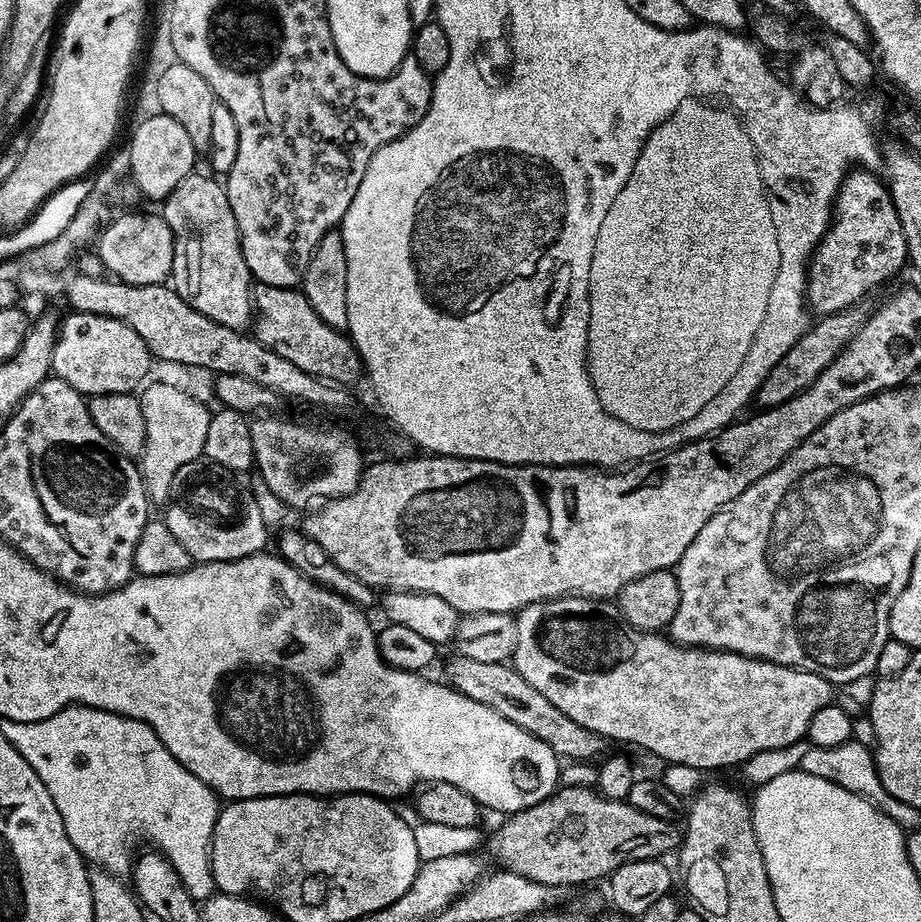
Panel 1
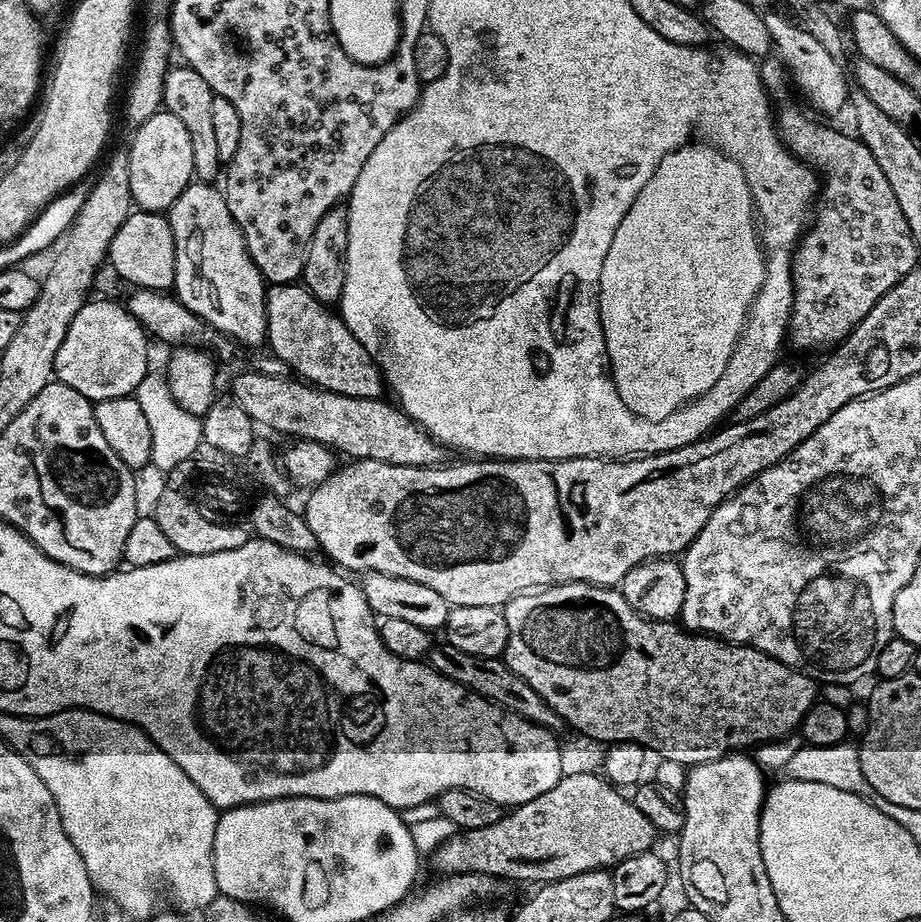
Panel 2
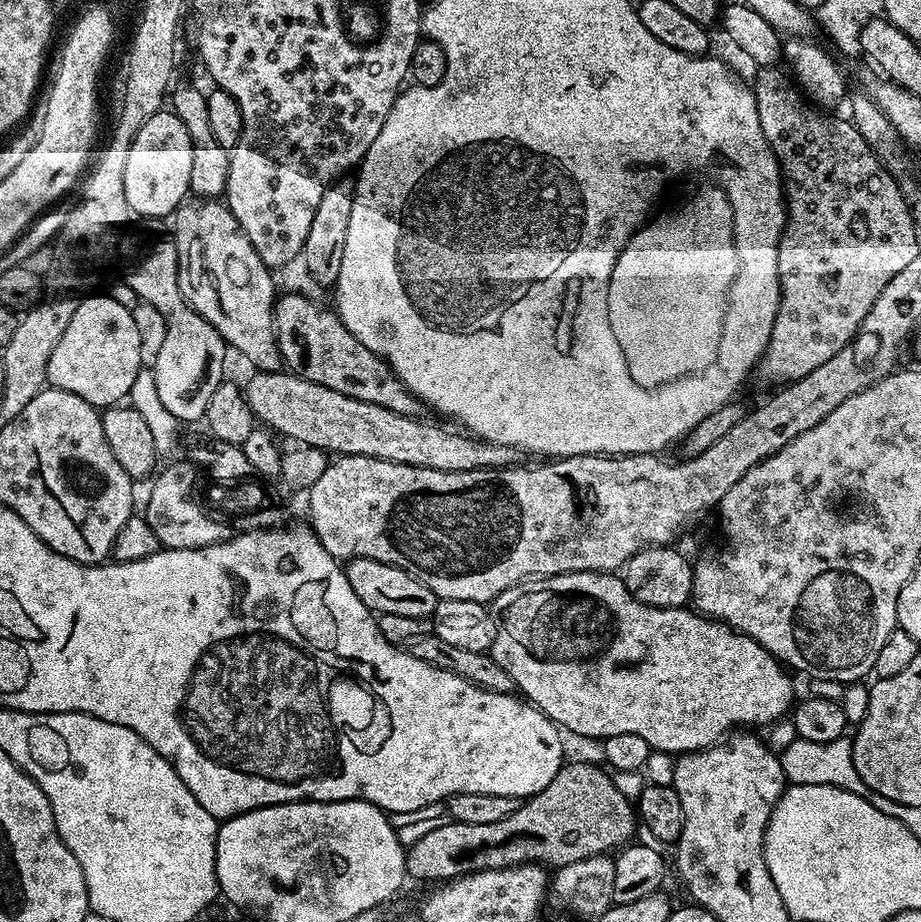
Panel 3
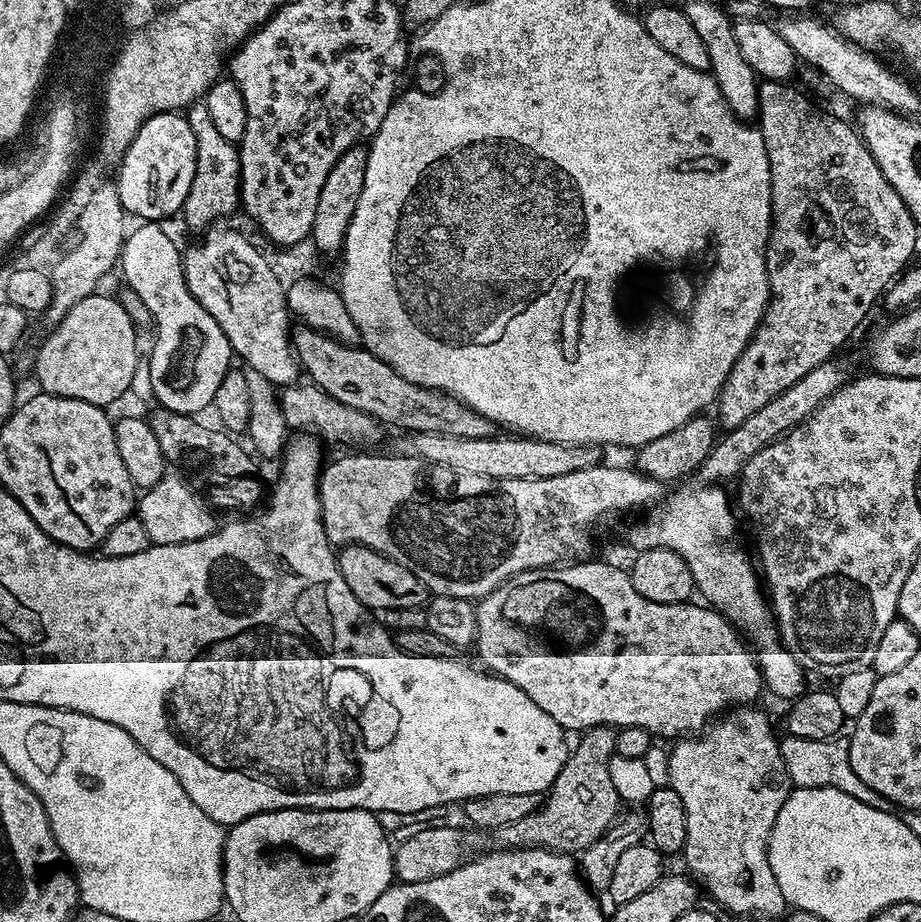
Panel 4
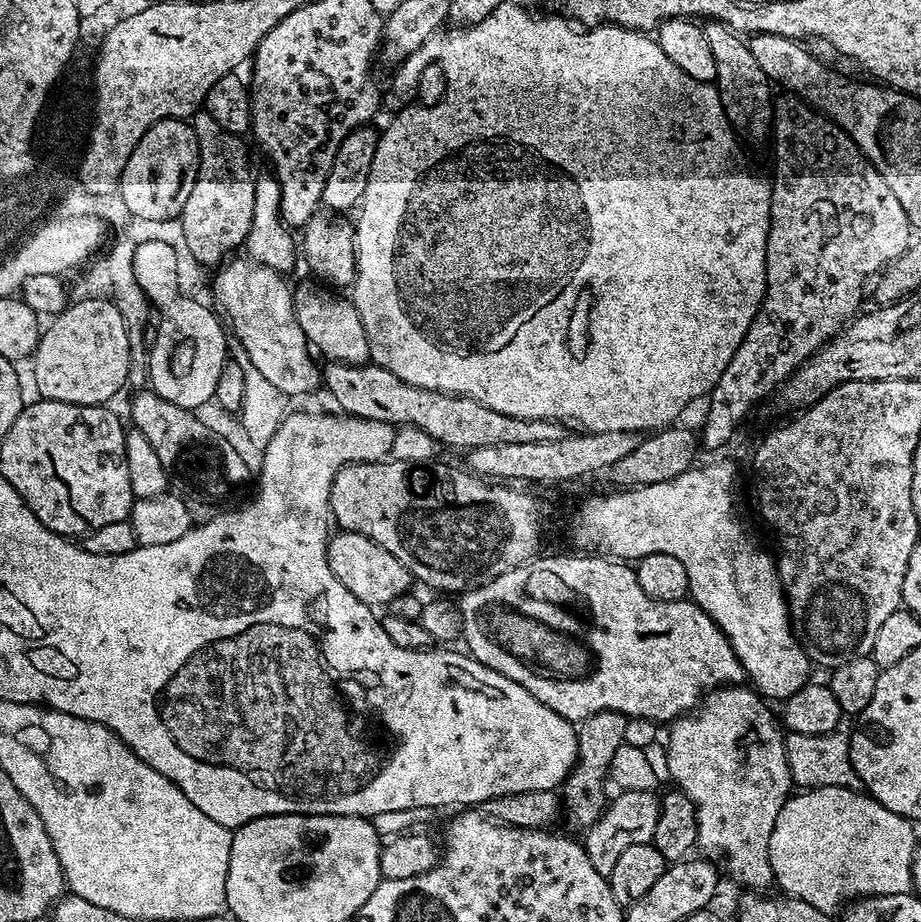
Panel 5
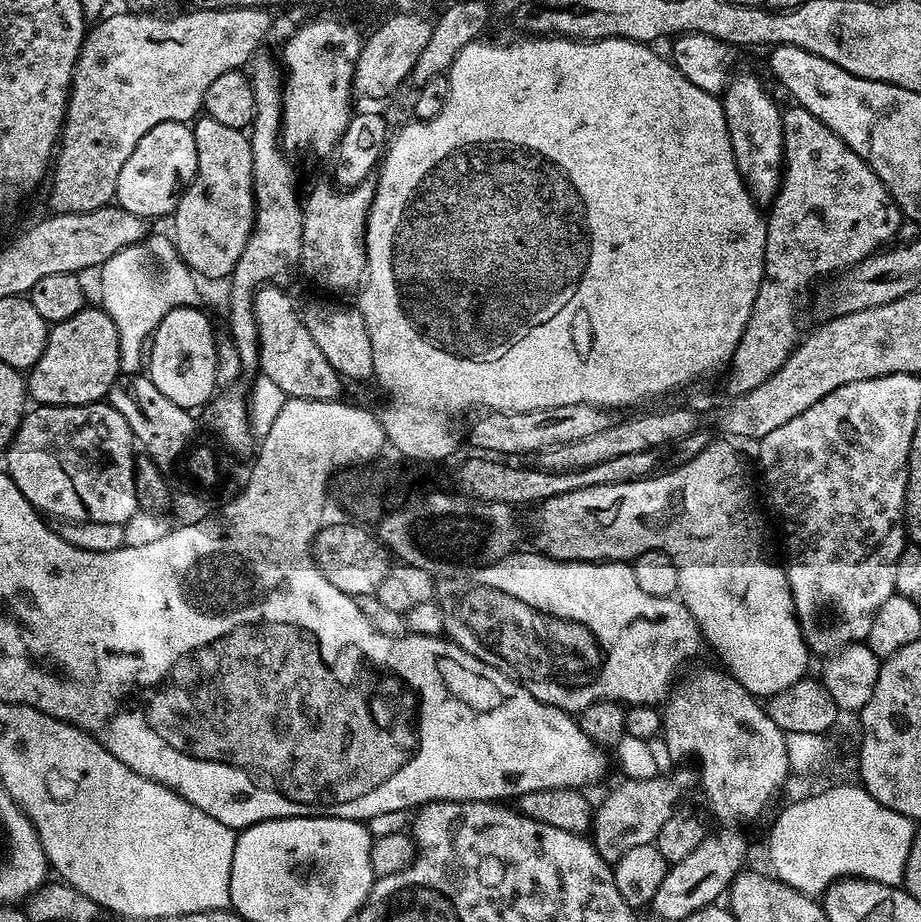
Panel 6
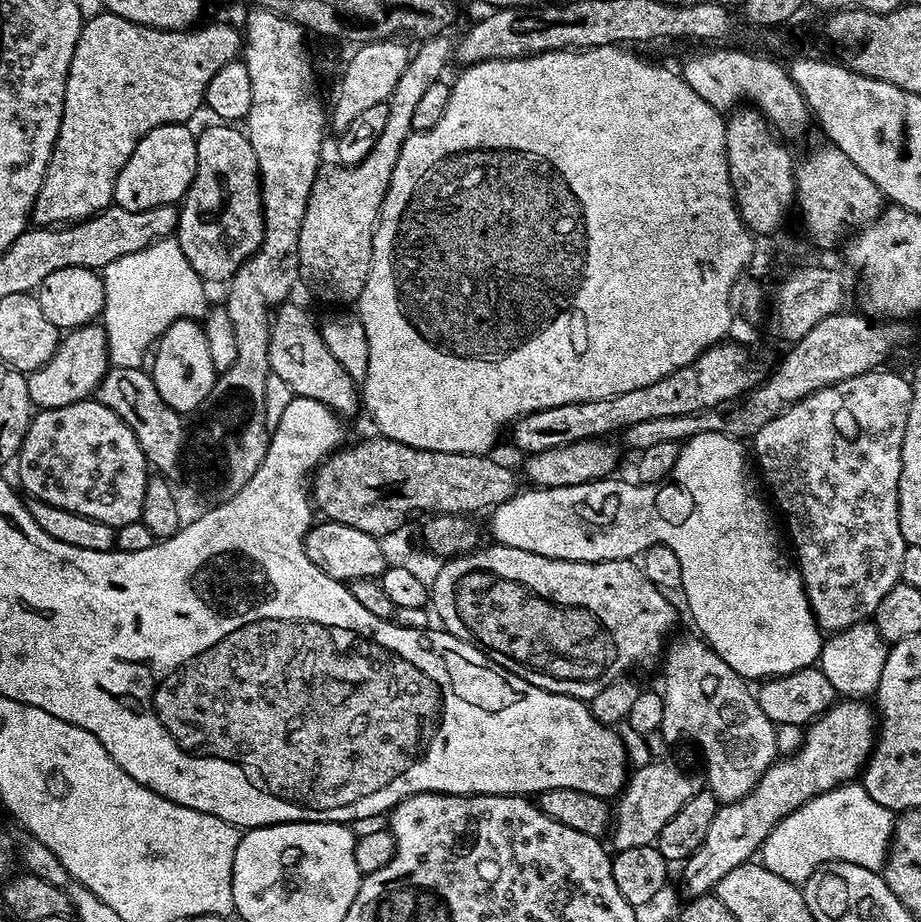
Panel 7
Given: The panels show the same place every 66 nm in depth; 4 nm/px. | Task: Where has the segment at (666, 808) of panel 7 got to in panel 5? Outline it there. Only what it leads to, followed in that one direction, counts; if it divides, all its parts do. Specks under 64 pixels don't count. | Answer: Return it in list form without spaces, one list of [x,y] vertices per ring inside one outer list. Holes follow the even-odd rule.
[[[623,790],[616,795],[618,796],[613,801],[611,799],[605,805],[604,812],[599,819],[591,827],[585,829],[582,838],[587,857],[593,863],[594,870],[606,877],[613,872],[614,863],[618,862],[618,857],[623,850],[627,847],[651,843],[660,813],[659,797],[651,790]]]

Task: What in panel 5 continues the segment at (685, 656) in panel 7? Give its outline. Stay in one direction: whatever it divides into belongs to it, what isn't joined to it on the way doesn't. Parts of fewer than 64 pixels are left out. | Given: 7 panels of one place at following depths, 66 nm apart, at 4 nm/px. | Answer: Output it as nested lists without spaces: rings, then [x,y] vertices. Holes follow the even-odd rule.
[[[725,686],[723,688],[714,688],[710,692],[704,693],[699,704],[692,709],[691,712],[685,712],[684,715],[671,721],[668,732],[668,740],[666,739],[667,754],[666,759],[669,763],[671,783],[675,785],[681,792],[685,792],[694,802],[696,807],[696,821],[698,822],[698,836],[696,838],[696,848],[702,850],[705,848],[707,855],[712,858],[721,856],[724,859],[723,871],[733,876],[740,884],[745,884],[748,890],[764,890],[768,883],[773,883],[774,877],[772,867],[770,866],[770,834],[774,834],[774,822],[778,822],[778,814],[782,810],[782,806],[790,799],[790,793],[793,791],[794,785],[792,775],[788,769],[786,762],[786,750],[784,749],[785,733],[782,731],[781,725],[772,717],[772,712],[767,708],[765,697],[759,692],[748,686]]]

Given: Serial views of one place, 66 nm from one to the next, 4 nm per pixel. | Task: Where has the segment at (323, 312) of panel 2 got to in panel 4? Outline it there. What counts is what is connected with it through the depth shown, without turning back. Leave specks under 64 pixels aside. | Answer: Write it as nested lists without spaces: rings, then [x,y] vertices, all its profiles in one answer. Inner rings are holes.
[[[301,322],[291,329],[290,339],[292,350],[296,353],[297,360],[300,361],[303,375],[311,383],[315,384],[317,388],[321,388],[326,394],[330,394],[330,398],[334,398],[354,410],[362,410],[366,414],[370,414],[381,425],[393,424],[396,428],[405,428],[408,434],[418,432],[454,434],[454,438],[486,438],[497,435],[497,425],[493,421],[487,420],[483,414],[474,410],[469,404],[465,404],[464,401],[450,395],[449,392],[441,392],[439,388],[427,388],[402,378],[402,374],[395,372],[389,364],[382,362],[382,358],[378,358],[363,346],[344,344],[342,341]]]

